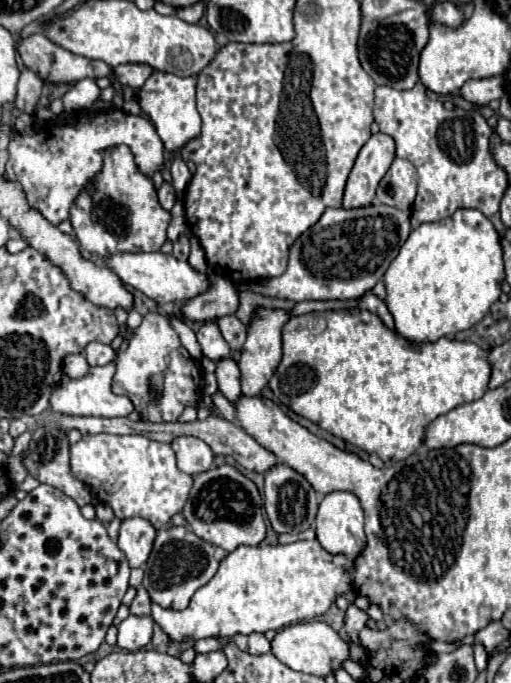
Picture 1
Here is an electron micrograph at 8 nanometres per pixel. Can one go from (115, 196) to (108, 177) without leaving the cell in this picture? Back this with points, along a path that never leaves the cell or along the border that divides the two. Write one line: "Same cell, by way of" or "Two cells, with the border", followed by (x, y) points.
Same cell, by way of (112, 187)

